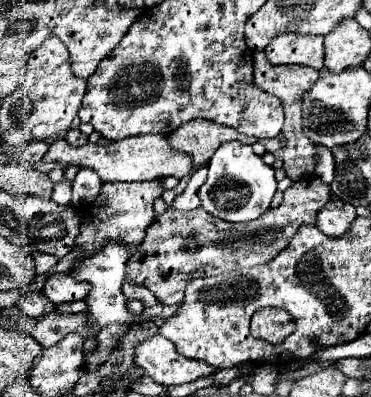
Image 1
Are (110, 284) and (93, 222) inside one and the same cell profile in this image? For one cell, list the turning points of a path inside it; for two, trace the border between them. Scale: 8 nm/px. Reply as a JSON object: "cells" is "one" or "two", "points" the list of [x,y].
{"cells":"two","points":[[71,274],[81,266],[80,263],[84,259],[100,252],[103,248],[107,247],[107,244],[112,242],[120,243],[130,255]]}

